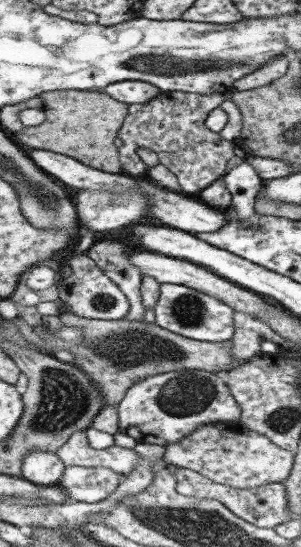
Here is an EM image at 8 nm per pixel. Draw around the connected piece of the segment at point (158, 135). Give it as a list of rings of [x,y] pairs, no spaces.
[[[168,91],[159,93],[145,104],[130,104],[128,116],[119,130],[123,146],[118,148],[123,173],[129,176],[147,175],[147,166],[137,155],[139,148],[149,148],[158,160],[175,174],[180,192],[199,194],[215,180],[225,176],[225,165],[235,153],[235,144],[224,140],[219,133],[206,128],[209,114],[219,110],[220,104],[231,98],[227,95],[195,94]]]

